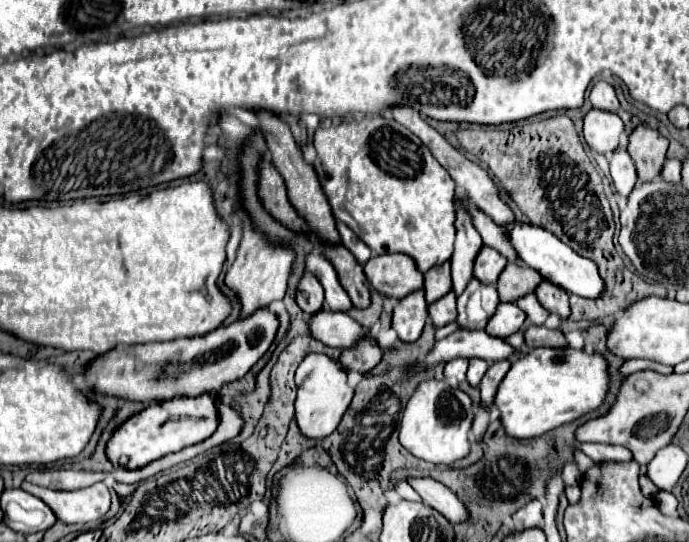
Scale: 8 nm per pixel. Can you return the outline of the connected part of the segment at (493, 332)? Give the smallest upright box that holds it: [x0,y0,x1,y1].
[486,304,526,338]

